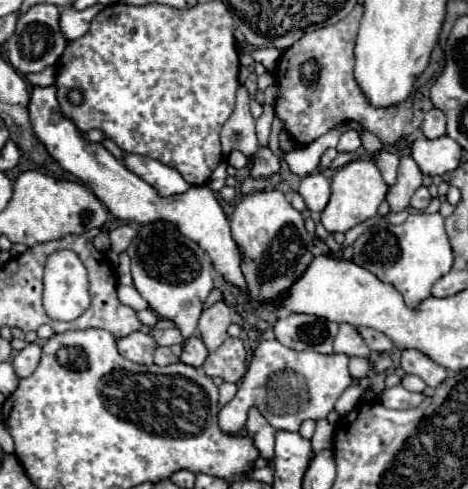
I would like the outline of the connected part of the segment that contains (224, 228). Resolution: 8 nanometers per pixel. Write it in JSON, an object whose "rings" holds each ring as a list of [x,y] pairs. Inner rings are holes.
{"rings":[[[35,87],[31,93],[29,103],[29,117],[33,123],[33,131],[37,139],[47,147],[51,157],[69,173],[79,177],[83,183],[91,187],[91,191],[107,205],[107,209],[123,221],[137,221],[141,225],[153,223],[157,219],[171,221],[179,227],[179,231],[195,241],[203,251],[209,253],[213,259],[213,267],[219,275],[223,275],[229,283],[233,283],[239,289],[247,289],[245,277],[239,269],[241,265],[241,251],[235,245],[229,229],[229,221],[219,207],[219,201],[215,199],[215,193],[207,187],[191,187],[183,195],[171,195],[171,197],[159,197],[157,191],[147,185],[143,179],[133,175],[121,161],[117,161],[109,151],[105,151],[99,143],[85,141],[73,121],[63,117],[59,103],[57,103],[57,91],[55,87]]]}

